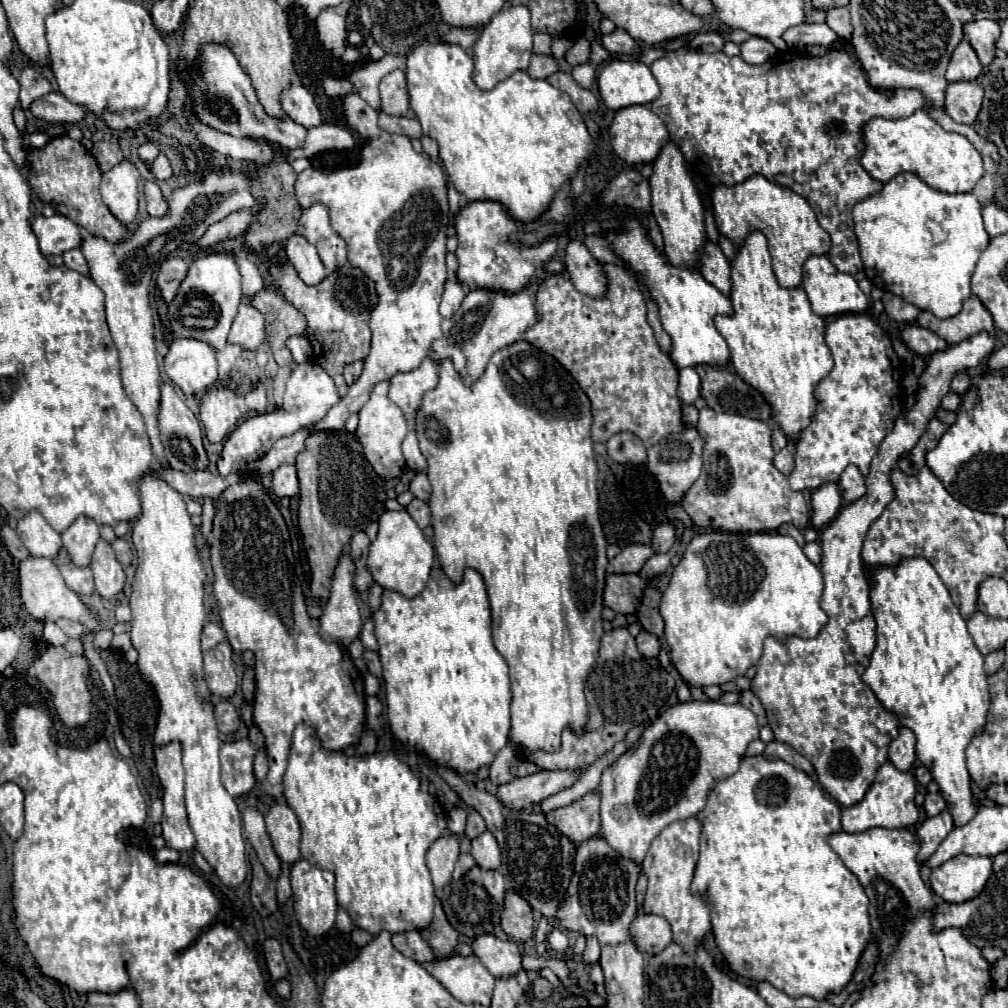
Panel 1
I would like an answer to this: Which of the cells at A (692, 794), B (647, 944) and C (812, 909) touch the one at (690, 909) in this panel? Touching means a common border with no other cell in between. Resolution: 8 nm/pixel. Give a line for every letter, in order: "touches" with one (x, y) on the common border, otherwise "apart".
A: touches (661, 831)
B: touches (665, 920)
C: touches (695, 869)

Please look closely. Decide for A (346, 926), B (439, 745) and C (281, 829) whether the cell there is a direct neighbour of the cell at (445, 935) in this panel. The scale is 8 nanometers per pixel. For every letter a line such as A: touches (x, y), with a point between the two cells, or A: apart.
A: apart
B: apart
C: apart

